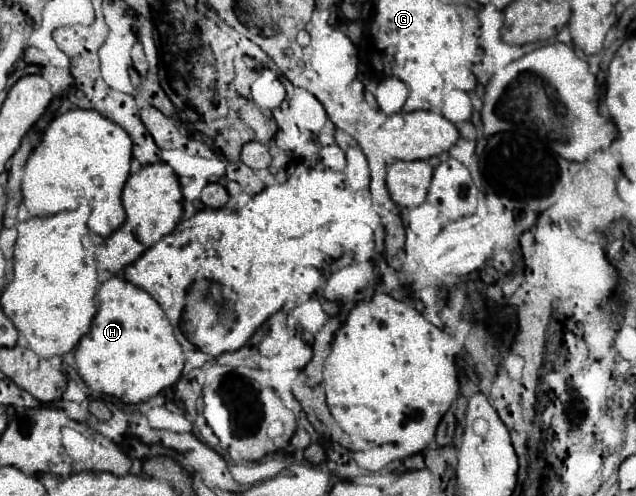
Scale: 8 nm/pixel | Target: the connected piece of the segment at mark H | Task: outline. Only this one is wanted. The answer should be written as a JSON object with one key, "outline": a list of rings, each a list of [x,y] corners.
{"outline":[[[112,277],[106,283],[100,285],[98,289],[98,313],[92,321],[92,329],[88,335],[84,335],[74,351],[76,357],[76,369],[84,383],[104,395],[112,395],[124,403],[142,403],[156,393],[160,393],[166,387],[172,387],[184,367],[184,353],[182,347],[178,345],[174,331],[164,317],[164,311],[160,305],[142,289],[130,285],[130,281],[122,277]]]}

